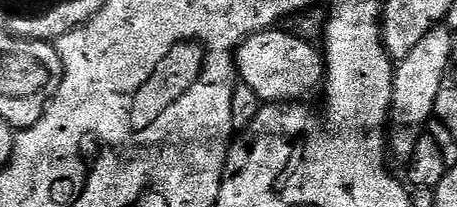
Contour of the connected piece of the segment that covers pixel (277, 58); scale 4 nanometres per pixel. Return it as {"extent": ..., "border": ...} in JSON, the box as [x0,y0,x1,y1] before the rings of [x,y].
{"extent":[236,27,324,103],"border":[[[271,27],[260,29],[251,33],[249,37],[242,40],[236,50],[236,73],[240,81],[248,84],[258,93],[261,100],[266,103],[282,103],[287,99],[298,99],[301,93],[306,93],[314,84],[319,84],[320,74],[324,69],[324,57],[314,45],[309,45],[302,37],[294,33],[285,33],[282,27]]]}

